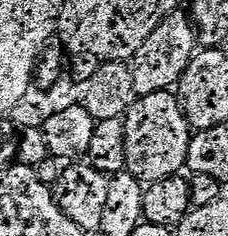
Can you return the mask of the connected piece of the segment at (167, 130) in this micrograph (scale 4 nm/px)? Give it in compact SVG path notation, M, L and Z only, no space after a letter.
M171 90L137 98L127 108L122 120L124 122L122 159L127 174L134 176L141 184L147 185L180 173L177 167L146 167L146 159L152 159L152 147L176 147L176 149L180 147L180 151L172 153L176 161L182 157L182 153L187 153L182 149L184 145L189 145L192 130L180 108L179 98Z

